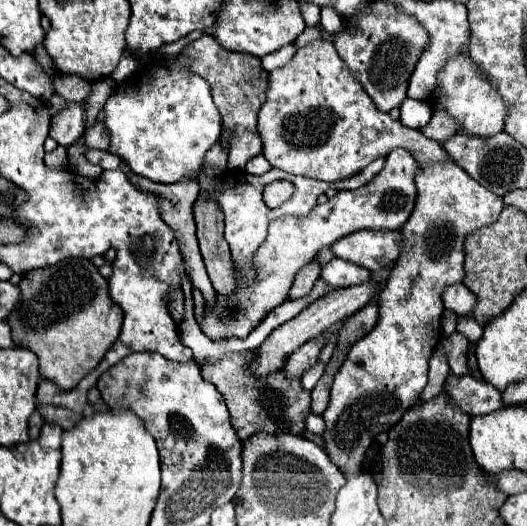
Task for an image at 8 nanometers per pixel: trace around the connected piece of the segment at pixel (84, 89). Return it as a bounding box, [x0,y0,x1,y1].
[54,76,90,102]

